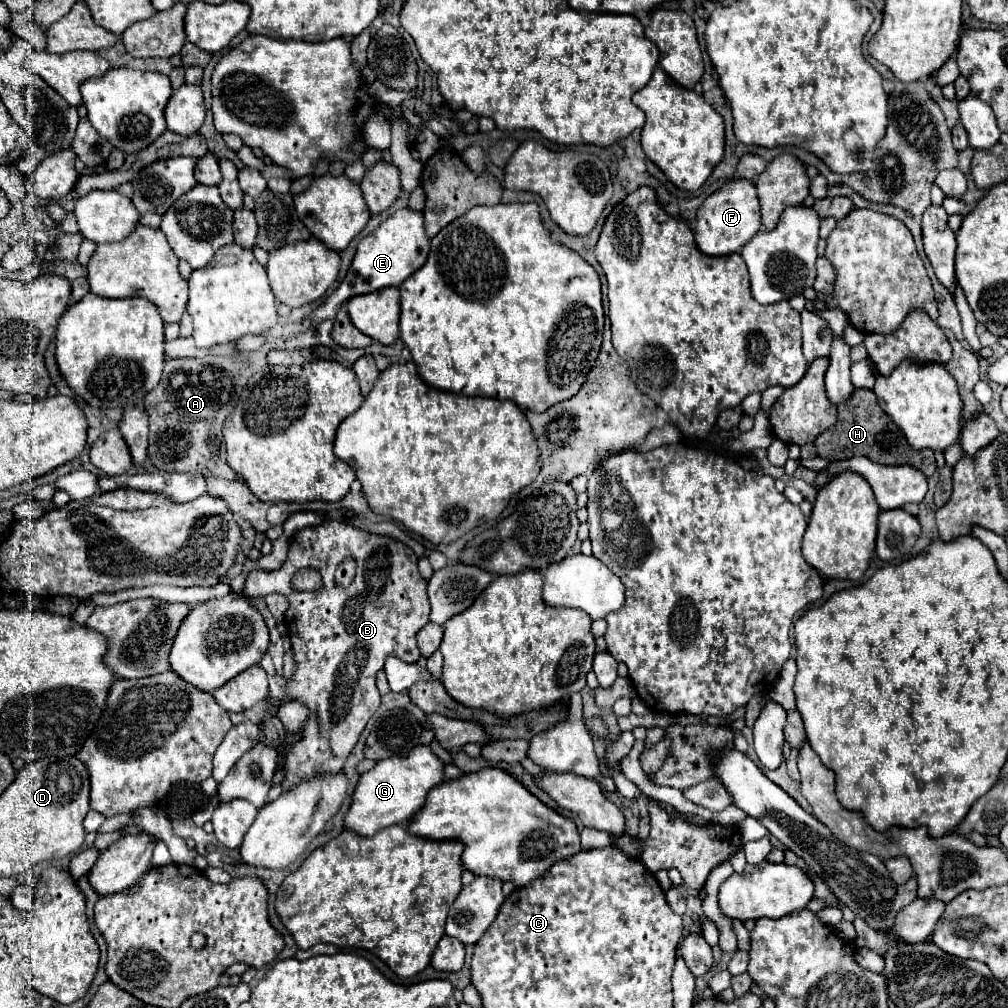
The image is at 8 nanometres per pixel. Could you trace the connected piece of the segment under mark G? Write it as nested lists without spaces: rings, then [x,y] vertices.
[[[430,745],[414,747],[404,755],[378,761],[370,771],[360,775],[354,789],[350,809],[344,817],[344,829],[360,837],[372,837],[376,831],[390,825],[406,825],[424,805],[428,791],[444,781],[444,763],[432,753]]]

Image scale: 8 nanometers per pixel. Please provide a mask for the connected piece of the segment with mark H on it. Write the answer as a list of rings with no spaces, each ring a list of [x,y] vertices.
[[[856,389],[848,403],[838,405],[836,425],[830,427],[826,433],[820,433],[814,441],[814,445],[816,445],[816,455],[822,459],[830,459],[830,461],[848,459],[852,455],[864,455],[874,463],[912,465],[918,471],[922,471],[926,477],[932,477],[936,471],[934,451],[912,449],[908,445],[904,433],[900,431],[900,427],[884,413],[884,409],[878,405],[878,399],[868,389]]]

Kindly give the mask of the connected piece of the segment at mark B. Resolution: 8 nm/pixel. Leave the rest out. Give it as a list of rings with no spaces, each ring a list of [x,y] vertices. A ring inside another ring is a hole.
[[[346,511],[330,513],[330,519],[318,527],[306,527],[290,537],[290,551],[286,563],[278,571],[250,571],[246,577],[244,595],[246,597],[266,597],[268,593],[282,593],[288,597],[290,607],[286,611],[288,635],[292,641],[292,655],[296,663],[294,675],[286,681],[286,693],[292,701],[302,703],[308,707],[310,717],[316,715],[318,725],[318,739],[310,741],[310,731],[302,731],[302,739],[290,747],[282,771],[282,791],[290,791],[304,779],[312,779],[322,773],[338,773],[344,767],[346,757],[354,749],[362,729],[366,727],[368,719],[380,707],[380,693],[376,687],[376,675],[384,669],[384,661],[388,655],[394,655],[406,663],[416,663],[420,657],[420,649],[416,645],[416,633],[428,623],[430,615],[430,601],[426,595],[428,583],[422,579],[418,571],[418,557],[414,551],[396,541],[392,537],[372,535],[368,531],[356,529],[342,521]],[[344,559],[356,561],[356,577],[350,587],[338,589],[334,585],[334,571]],[[312,567],[322,575],[324,587],[322,591],[292,591],[290,579],[292,575],[302,569]]]

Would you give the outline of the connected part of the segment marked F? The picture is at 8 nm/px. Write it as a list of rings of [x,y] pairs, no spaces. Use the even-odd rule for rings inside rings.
[[[732,179],[726,185],[722,185],[718,191],[714,191],[698,209],[696,215],[696,227],[694,227],[694,241],[698,249],[706,255],[730,255],[740,253],[740,247],[744,247],[758,231],[760,231],[760,203],[756,195],[756,187],[752,181],[746,179]]]

